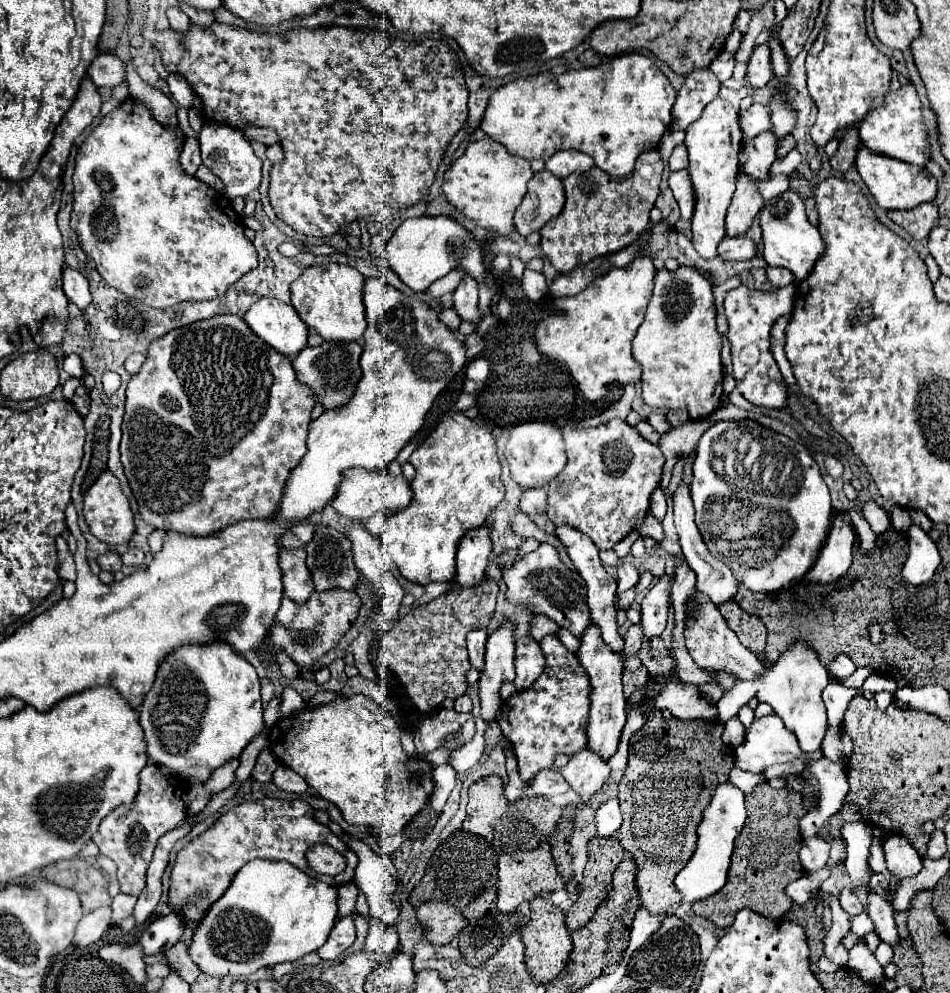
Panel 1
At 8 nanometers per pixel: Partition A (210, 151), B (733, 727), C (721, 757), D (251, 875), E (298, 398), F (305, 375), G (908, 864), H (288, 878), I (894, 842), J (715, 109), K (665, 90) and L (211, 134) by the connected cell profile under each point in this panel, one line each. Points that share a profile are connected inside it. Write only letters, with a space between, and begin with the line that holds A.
A L
B
C
D H
E
F
G I
J
K

